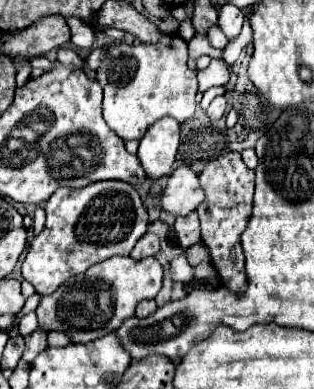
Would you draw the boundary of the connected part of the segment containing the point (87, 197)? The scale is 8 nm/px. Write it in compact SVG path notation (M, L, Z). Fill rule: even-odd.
M98 181L90 183L82 189L58 189L44 203L46 211L46 227L40 235L36 235L28 247L26 259L22 263L22 275L36 287L36 293L48 295L54 293L66 279L84 273L88 267L110 259L114 255L130 255L136 241L146 233L148 213L138 195L138 191L124 181Z

